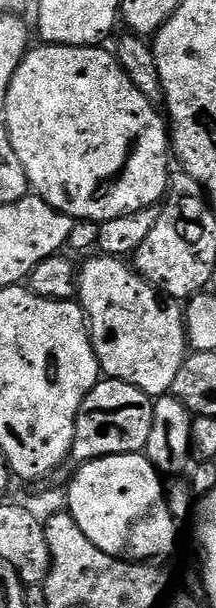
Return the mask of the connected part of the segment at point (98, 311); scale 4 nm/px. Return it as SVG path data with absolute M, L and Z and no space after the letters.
M91 255L87 258L88 261L77 269L77 300L87 314L91 345L99 360L100 370L110 380L129 383L153 399L170 394L173 379L177 379L177 371L181 371L181 363L189 352L187 332L183 326L183 309L164 299L159 290L150 285L126 260L106 255Z

